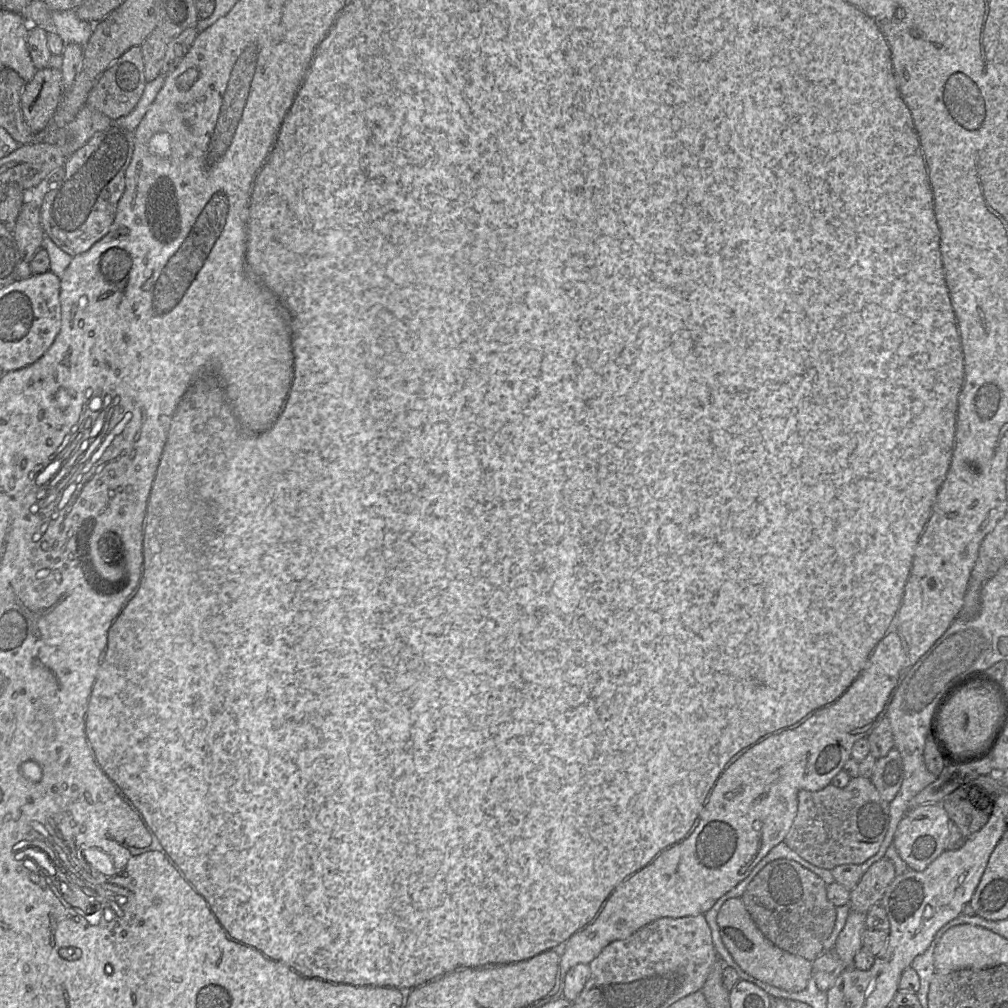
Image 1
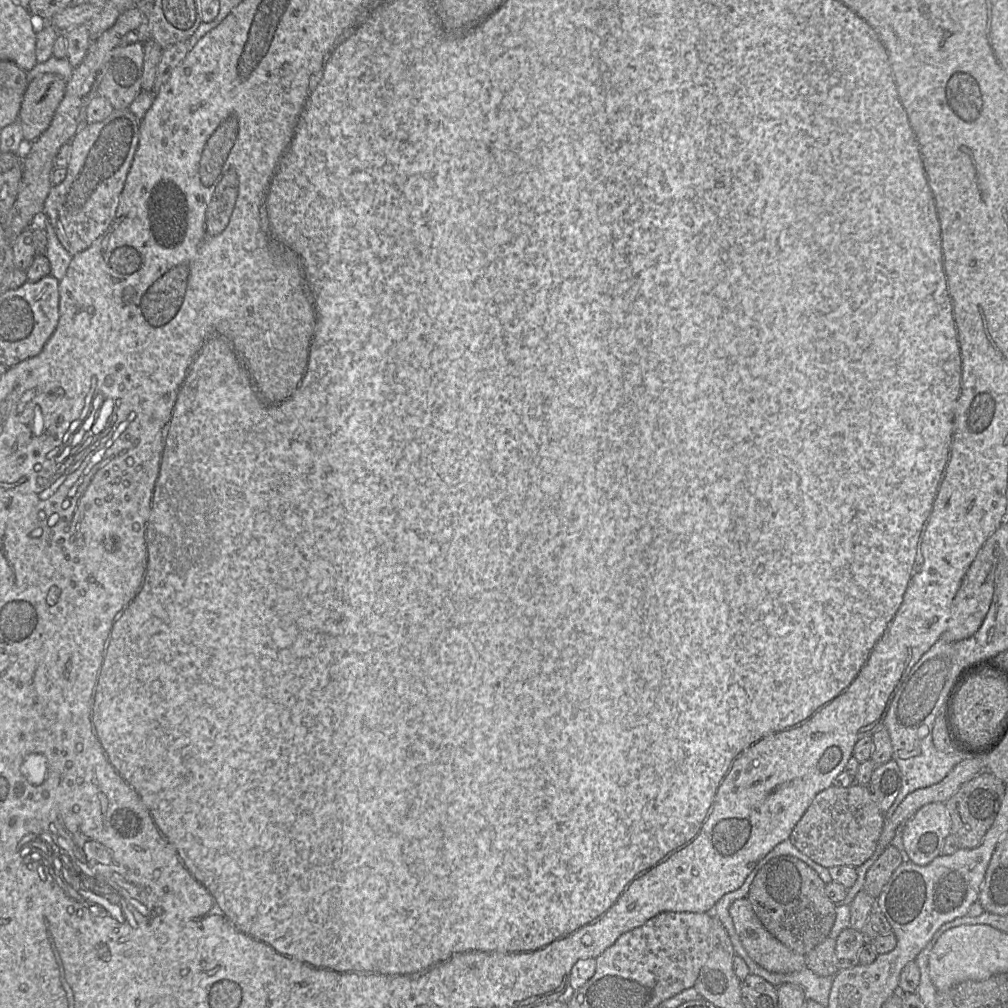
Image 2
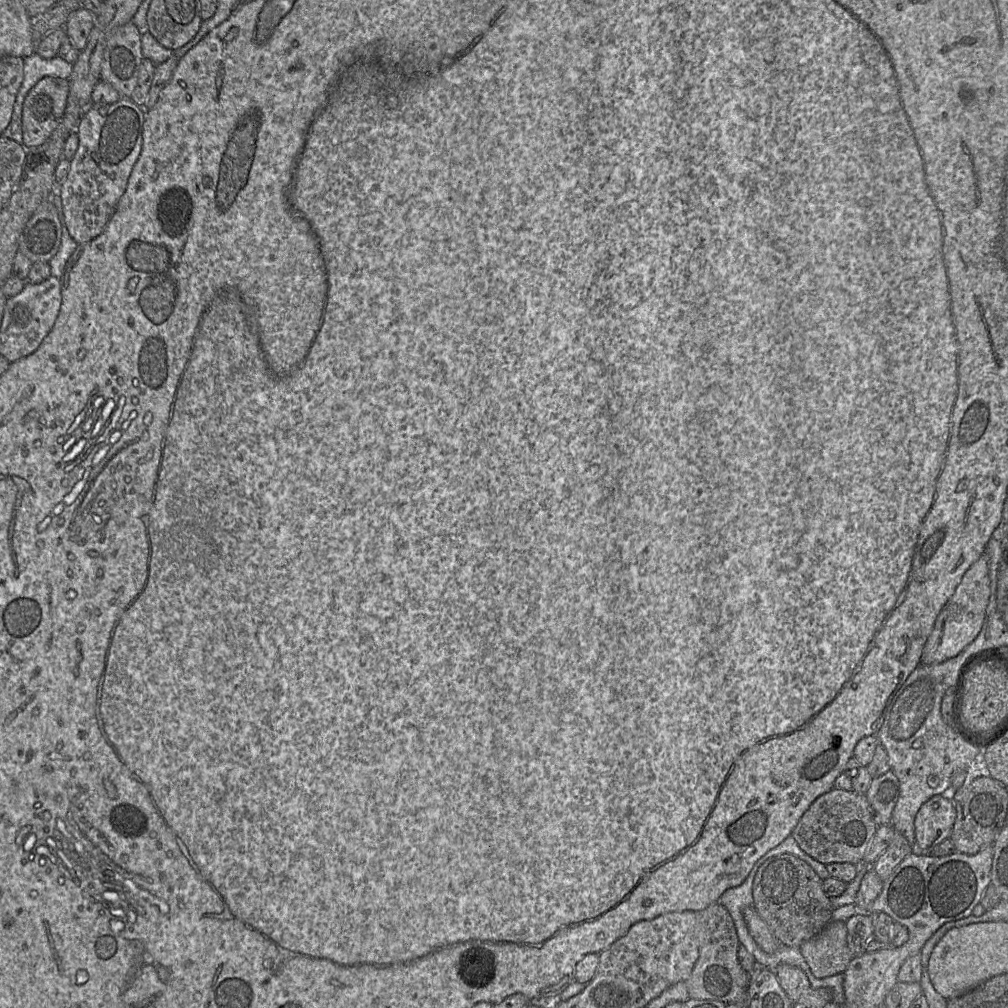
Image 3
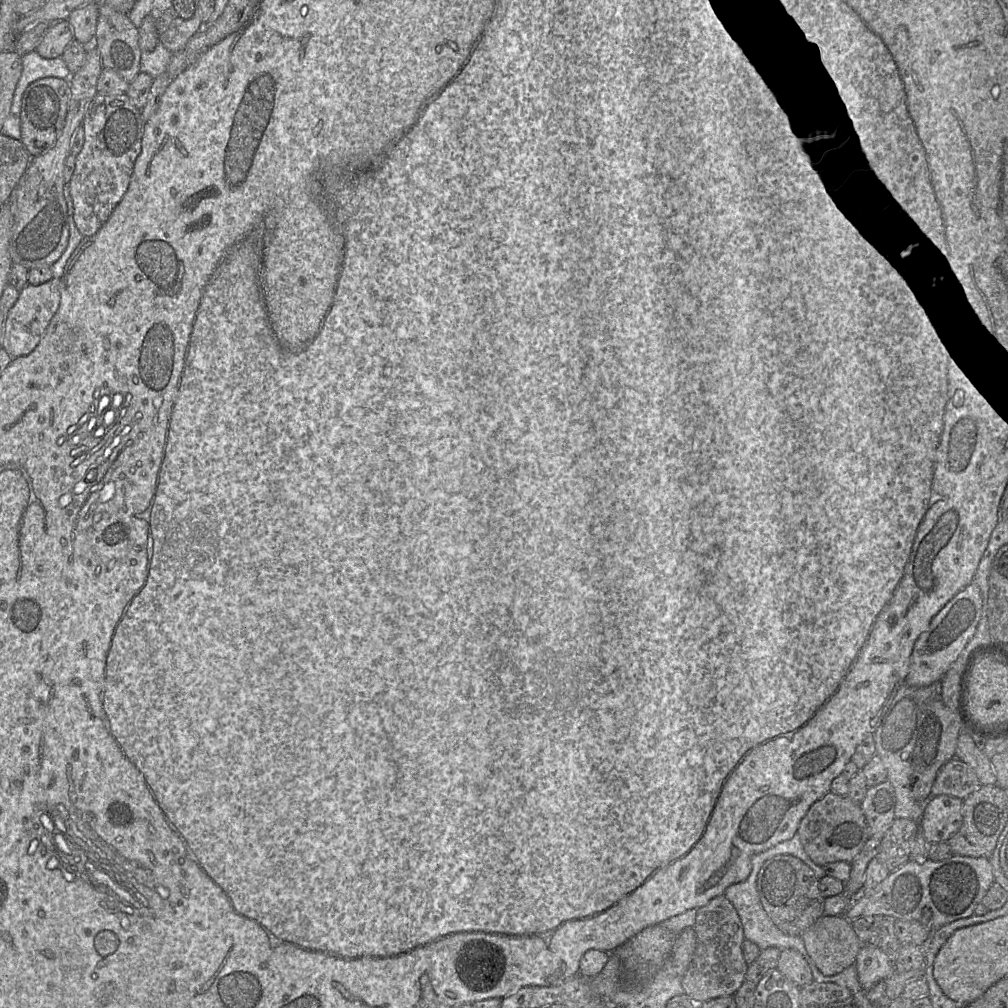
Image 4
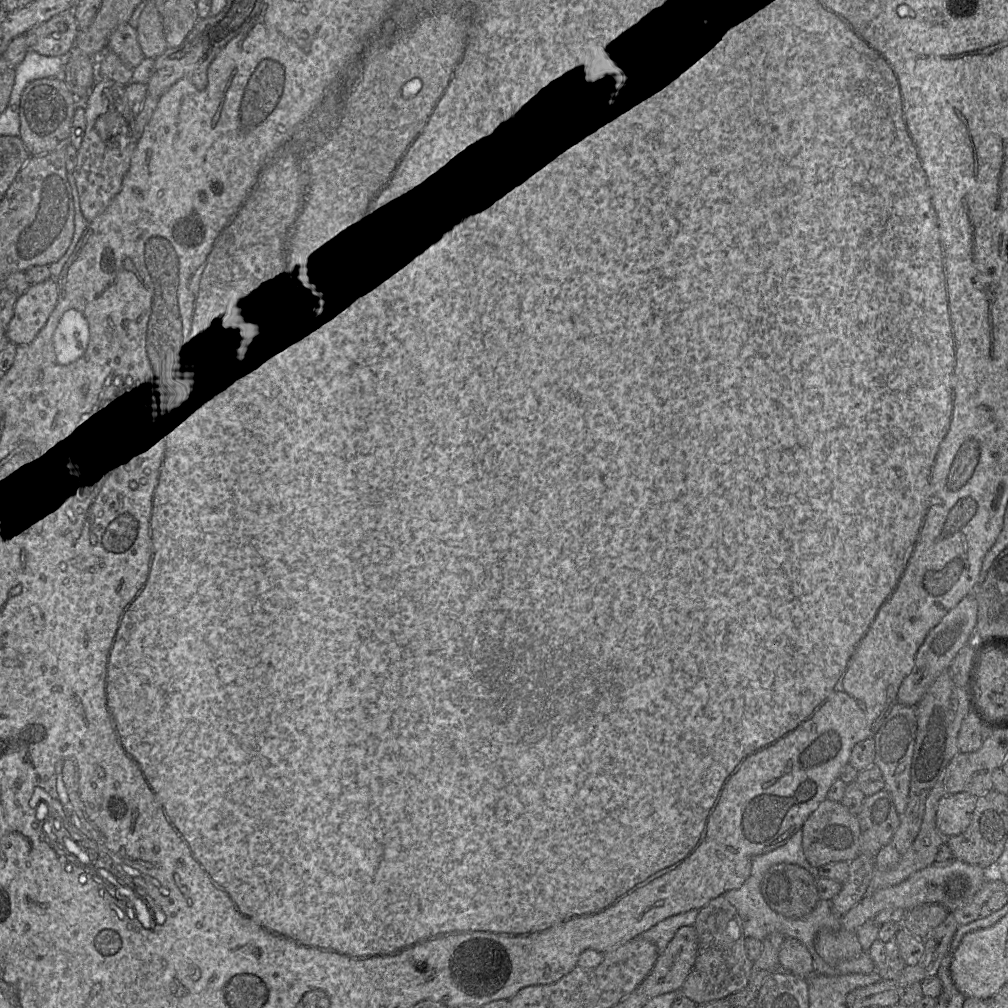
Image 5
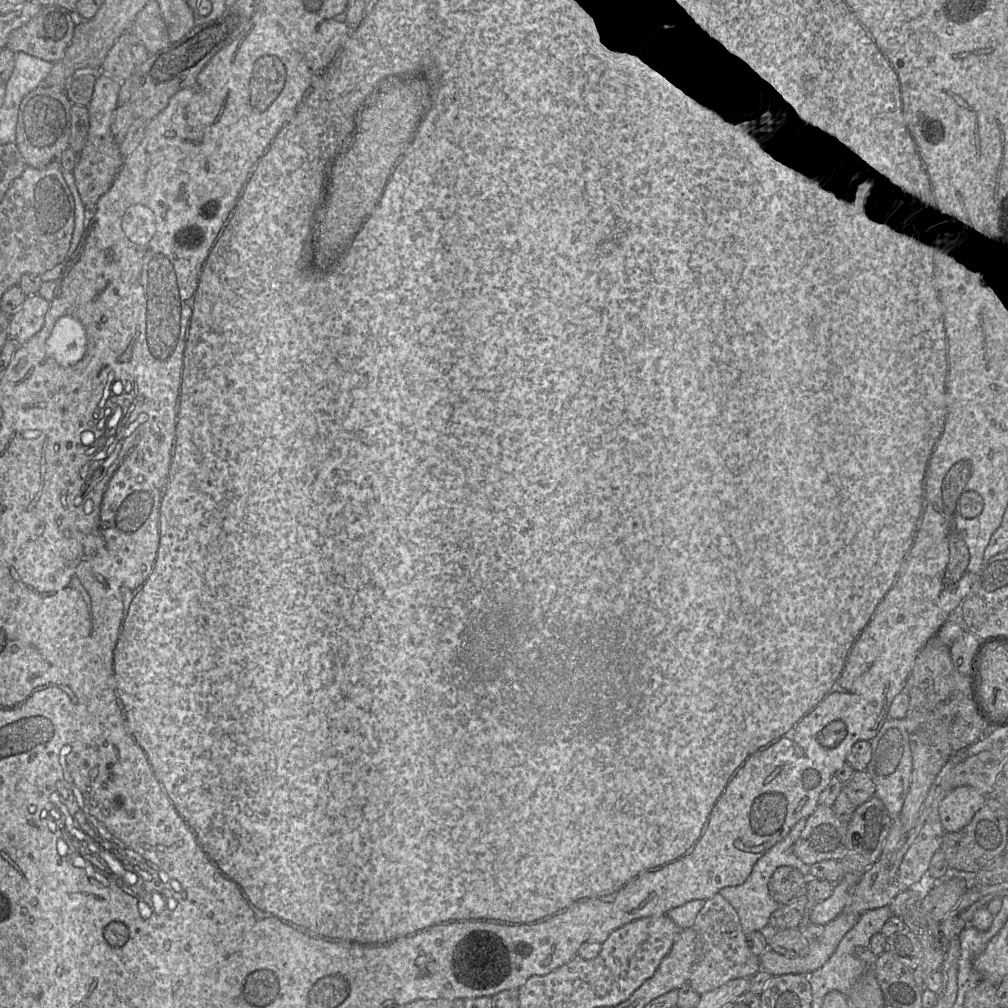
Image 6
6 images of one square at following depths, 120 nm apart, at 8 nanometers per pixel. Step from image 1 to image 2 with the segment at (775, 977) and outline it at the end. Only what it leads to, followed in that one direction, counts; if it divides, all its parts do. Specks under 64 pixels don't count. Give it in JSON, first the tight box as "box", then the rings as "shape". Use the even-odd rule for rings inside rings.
{"box":[729,898,806,973],"shape":[[[748,898],[735,900],[729,914],[743,947],[758,965],[776,973],[792,973],[806,967],[804,955],[786,947],[764,927]]]}

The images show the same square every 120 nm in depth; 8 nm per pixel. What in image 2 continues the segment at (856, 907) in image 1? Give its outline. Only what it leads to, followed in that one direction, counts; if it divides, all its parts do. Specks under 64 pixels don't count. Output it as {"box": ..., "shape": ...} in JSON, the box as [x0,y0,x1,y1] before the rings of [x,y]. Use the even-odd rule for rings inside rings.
{"box":[863,845,903,899],"shape":[[[892,845],[887,846],[867,871],[863,890],[872,898],[877,899],[902,862],[903,857],[900,851]]]}

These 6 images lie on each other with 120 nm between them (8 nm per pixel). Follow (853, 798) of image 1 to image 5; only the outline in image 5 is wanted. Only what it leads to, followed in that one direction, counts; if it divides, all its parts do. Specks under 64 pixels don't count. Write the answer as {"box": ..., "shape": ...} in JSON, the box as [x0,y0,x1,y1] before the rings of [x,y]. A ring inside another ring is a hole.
{"box":[801,799,860,868],"shape":[[[825,799],[821,802],[804,822],[801,831],[804,856],[816,868],[831,862],[850,862],[860,853],[858,819],[839,801]]]}

